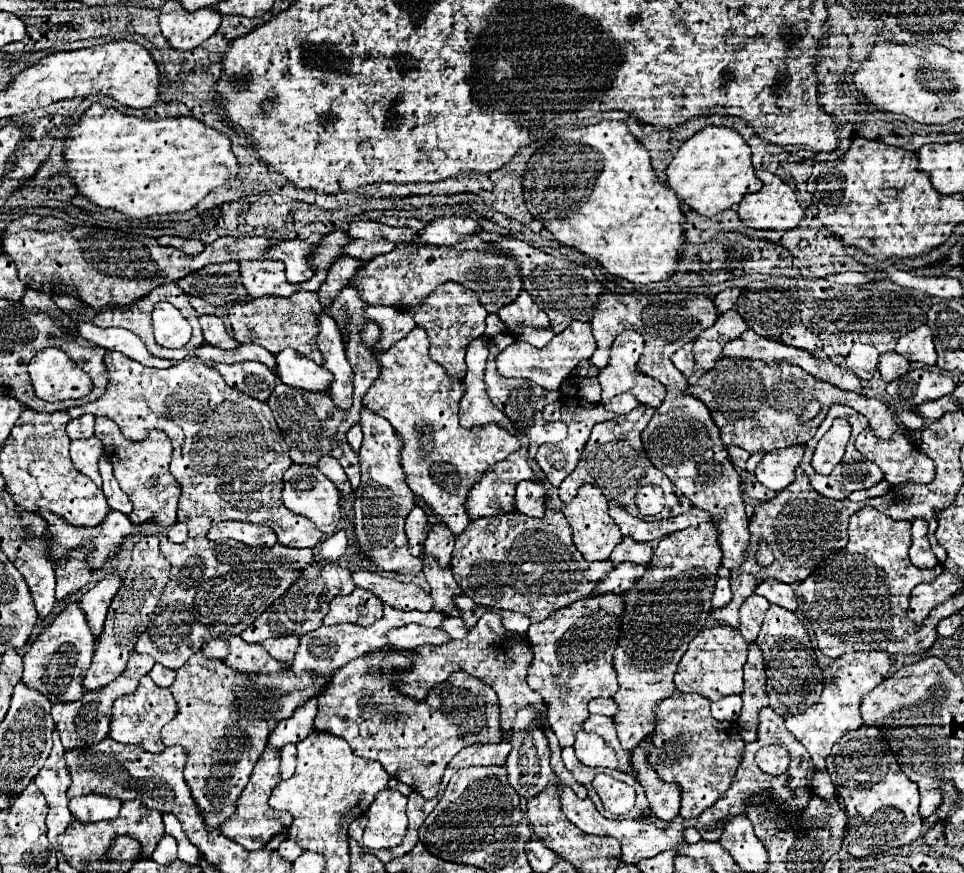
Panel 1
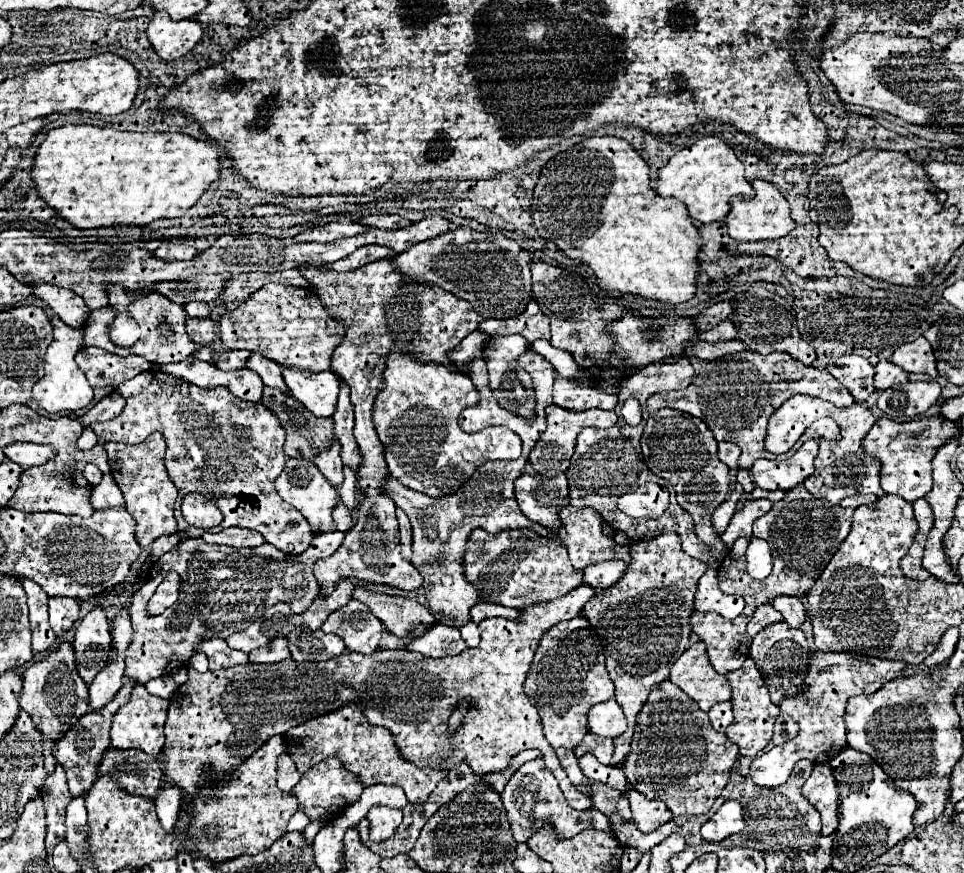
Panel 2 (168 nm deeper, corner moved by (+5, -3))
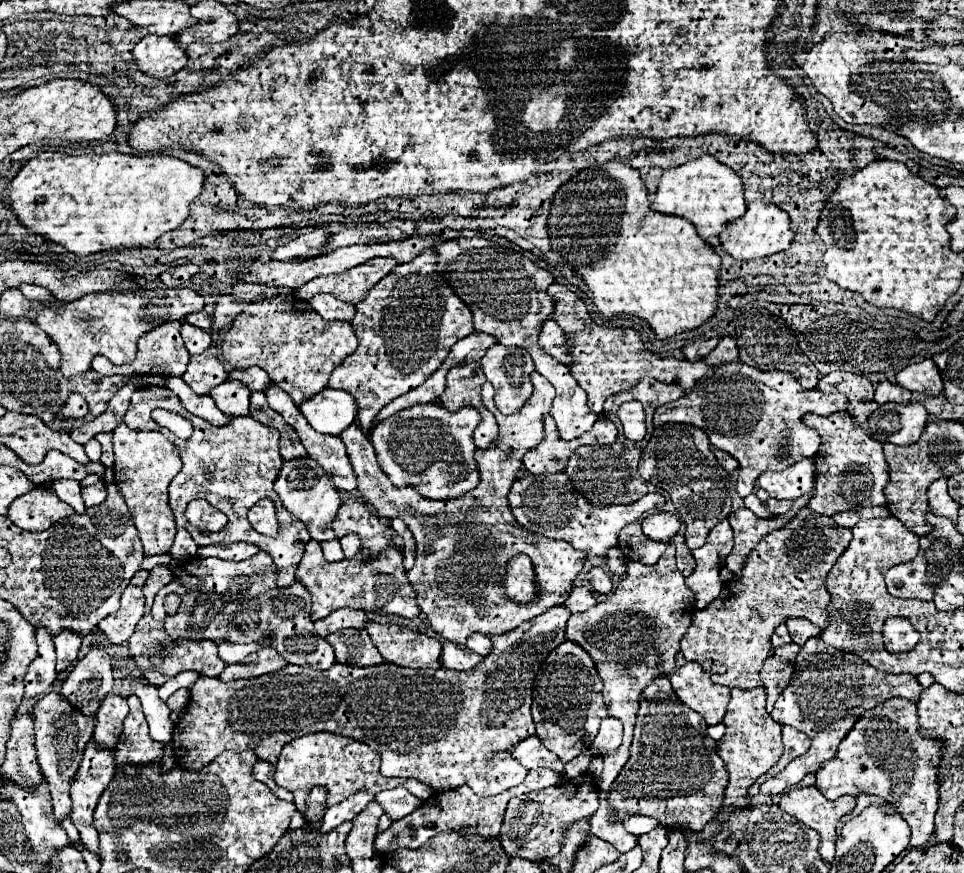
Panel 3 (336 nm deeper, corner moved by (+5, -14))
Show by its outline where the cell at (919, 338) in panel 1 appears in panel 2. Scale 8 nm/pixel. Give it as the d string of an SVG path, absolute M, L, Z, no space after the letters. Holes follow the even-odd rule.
M917 337L915 341L897 347L891 355L891 361L909 373L927 373L931 377L937 377L933 349L925 337Z

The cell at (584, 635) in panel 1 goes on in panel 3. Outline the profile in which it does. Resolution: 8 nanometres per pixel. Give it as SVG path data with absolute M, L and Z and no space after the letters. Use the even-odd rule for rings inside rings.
M569 640L547 656L543 672L535 678L531 714L537 728L537 738L563 762L569 762L587 750L599 732L599 722L607 718L601 690L603 684L591 656Z

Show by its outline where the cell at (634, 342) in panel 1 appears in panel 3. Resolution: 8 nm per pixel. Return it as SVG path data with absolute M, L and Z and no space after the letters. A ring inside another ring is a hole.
M733 362L711 370L705 380L677 402L657 408L653 424L685 422L705 430L713 446L739 460L737 492L745 498L755 490L755 482L763 472L785 470L791 464L817 454L821 440L813 428L803 424L805 414L829 416L845 410L845 404L845 394L805 390L787 372L761 372L743 362ZM783 448L787 450L787 458L781 458Z

